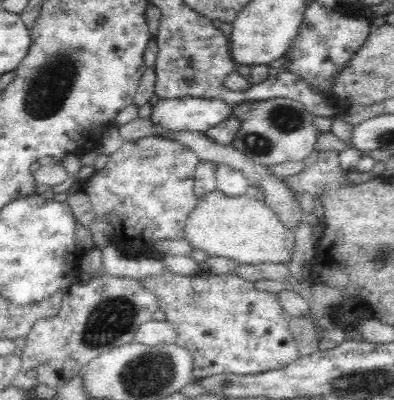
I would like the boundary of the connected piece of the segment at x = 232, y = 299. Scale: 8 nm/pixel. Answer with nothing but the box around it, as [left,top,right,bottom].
[140,270,298,379]

